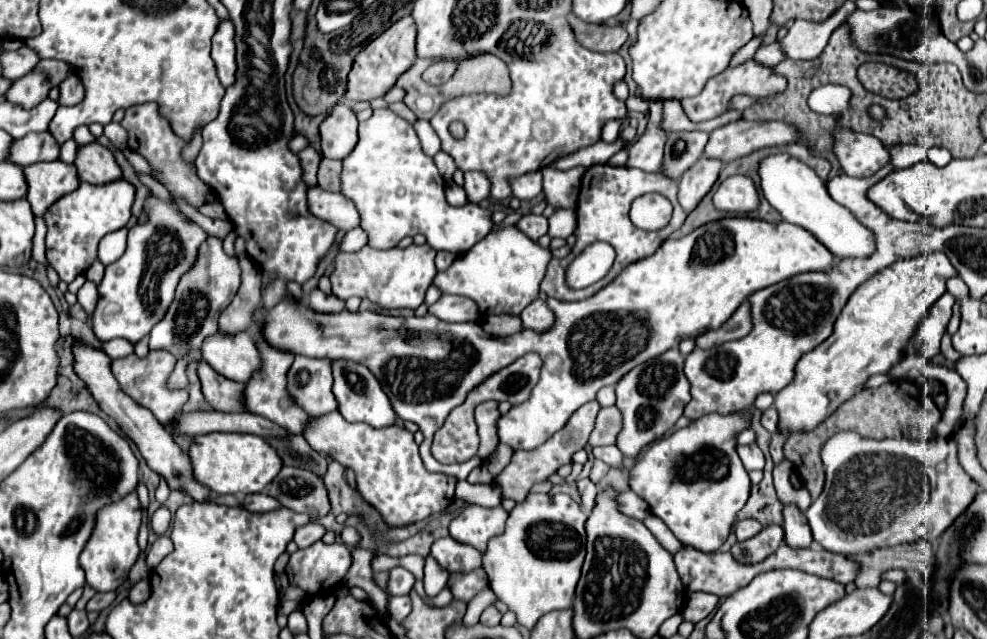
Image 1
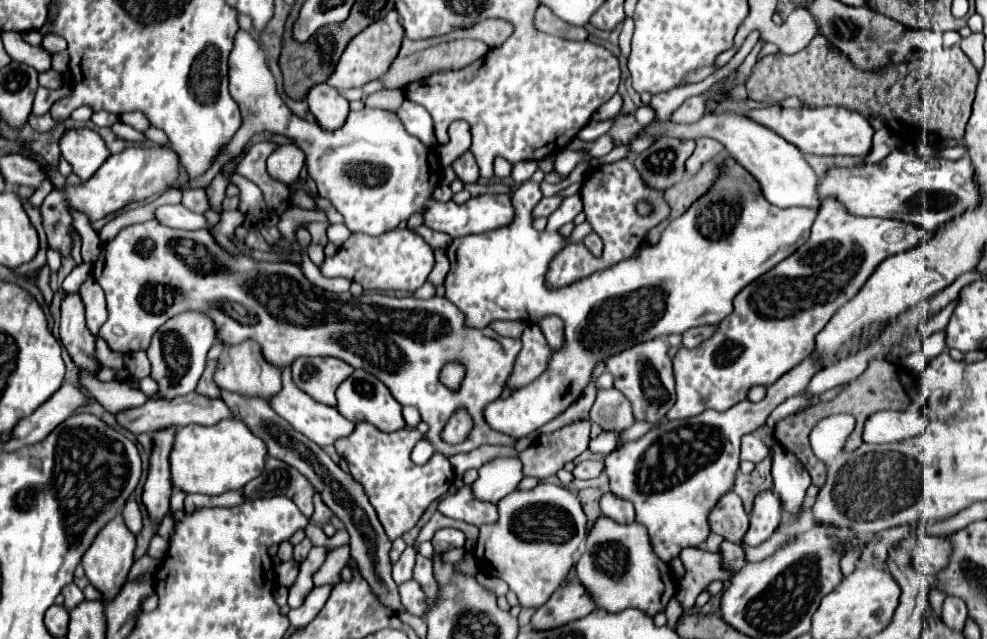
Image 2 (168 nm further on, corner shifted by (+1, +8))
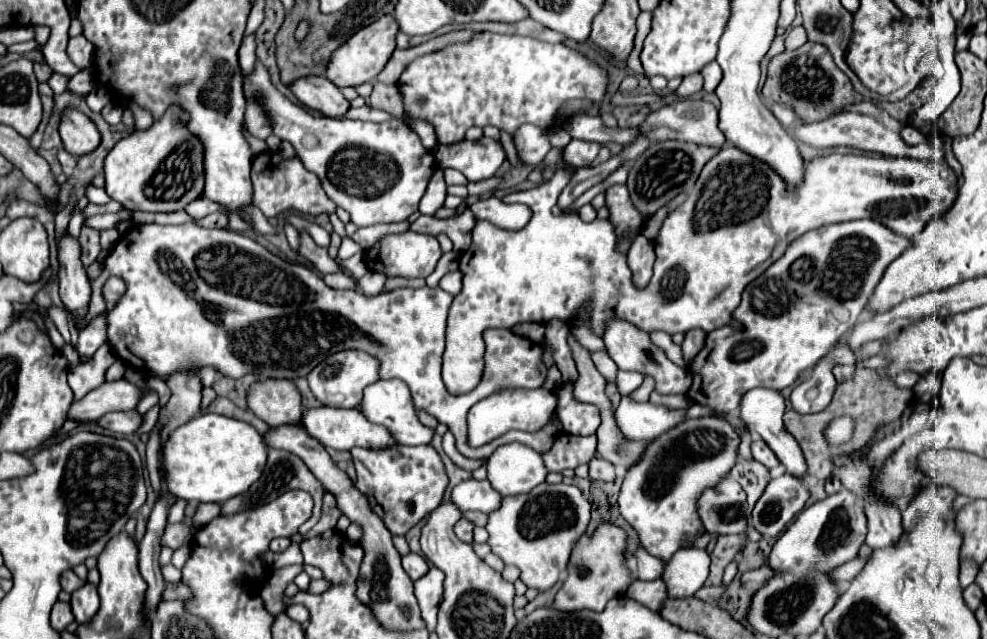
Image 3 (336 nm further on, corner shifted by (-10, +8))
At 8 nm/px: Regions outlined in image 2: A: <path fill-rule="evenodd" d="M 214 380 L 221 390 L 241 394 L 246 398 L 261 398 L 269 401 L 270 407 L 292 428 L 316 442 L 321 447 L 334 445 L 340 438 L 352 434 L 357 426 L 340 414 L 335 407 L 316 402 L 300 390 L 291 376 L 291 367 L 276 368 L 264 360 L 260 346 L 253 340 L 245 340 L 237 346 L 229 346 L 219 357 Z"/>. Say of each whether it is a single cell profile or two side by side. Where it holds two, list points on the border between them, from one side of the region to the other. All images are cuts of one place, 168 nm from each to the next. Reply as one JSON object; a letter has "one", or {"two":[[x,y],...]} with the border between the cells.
{"A":{"two":[[281,369],[281,387],[269,401]]}}

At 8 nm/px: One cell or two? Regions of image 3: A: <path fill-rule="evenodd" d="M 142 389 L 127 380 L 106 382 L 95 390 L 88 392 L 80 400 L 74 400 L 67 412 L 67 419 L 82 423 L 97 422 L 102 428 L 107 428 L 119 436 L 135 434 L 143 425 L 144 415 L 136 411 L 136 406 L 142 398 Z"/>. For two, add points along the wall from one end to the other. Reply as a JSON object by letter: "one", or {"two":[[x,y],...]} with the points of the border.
{"A":{"two":[[135,409],[110,411],[102,415],[97,421]]}}

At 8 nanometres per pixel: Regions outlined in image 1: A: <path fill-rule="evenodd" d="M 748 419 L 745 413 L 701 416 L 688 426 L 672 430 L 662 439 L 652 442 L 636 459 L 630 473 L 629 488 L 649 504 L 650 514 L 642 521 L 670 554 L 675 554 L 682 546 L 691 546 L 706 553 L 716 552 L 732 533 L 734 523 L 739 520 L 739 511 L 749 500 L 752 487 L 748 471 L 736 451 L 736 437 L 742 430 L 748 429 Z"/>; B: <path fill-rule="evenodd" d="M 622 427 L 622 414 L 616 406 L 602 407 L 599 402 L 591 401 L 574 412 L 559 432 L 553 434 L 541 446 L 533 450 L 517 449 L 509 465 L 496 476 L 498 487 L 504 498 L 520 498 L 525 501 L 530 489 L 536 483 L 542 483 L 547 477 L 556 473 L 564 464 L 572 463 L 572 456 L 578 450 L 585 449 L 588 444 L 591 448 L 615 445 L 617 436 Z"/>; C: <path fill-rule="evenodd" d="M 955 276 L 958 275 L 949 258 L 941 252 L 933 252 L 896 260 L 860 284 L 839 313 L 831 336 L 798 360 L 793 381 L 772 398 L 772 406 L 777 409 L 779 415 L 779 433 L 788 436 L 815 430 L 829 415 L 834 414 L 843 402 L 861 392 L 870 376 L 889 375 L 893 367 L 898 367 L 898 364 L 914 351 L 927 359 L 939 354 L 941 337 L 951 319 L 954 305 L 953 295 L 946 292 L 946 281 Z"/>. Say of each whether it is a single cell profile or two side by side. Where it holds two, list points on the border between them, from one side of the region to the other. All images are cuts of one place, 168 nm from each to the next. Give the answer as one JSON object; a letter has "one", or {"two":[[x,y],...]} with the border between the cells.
{"A":{"two":[[650,513],[656,515],[684,545]]},"B":{"two":[[601,406],[593,422],[593,428],[588,435],[587,443]]},"C":{"two":[[945,290],[930,306],[917,327],[911,345],[915,350]]}}

